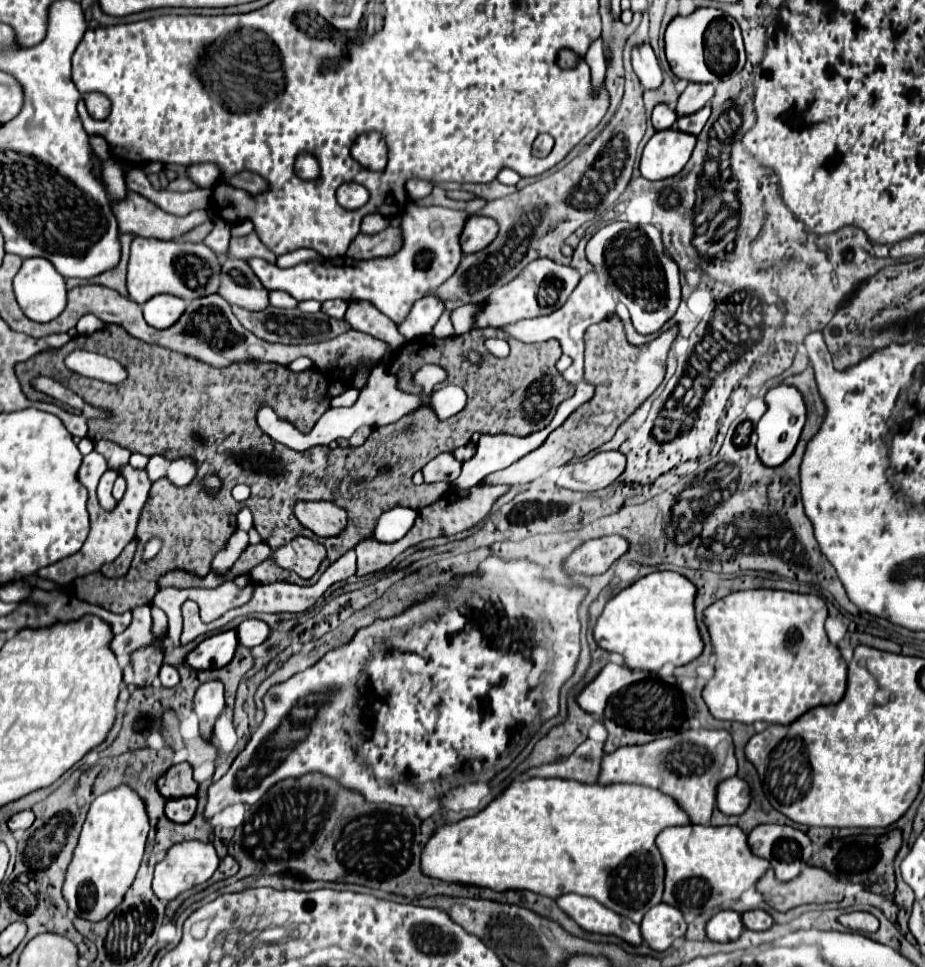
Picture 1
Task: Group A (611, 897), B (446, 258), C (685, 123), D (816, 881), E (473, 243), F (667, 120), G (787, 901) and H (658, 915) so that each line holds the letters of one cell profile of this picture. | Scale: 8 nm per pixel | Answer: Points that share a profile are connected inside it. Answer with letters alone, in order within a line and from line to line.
A
B
C
D G
E
F
H

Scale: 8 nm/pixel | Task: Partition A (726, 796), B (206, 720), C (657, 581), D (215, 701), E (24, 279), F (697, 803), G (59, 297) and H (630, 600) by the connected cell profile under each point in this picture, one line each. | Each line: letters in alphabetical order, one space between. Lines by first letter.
A
B D
C H
E G
F

